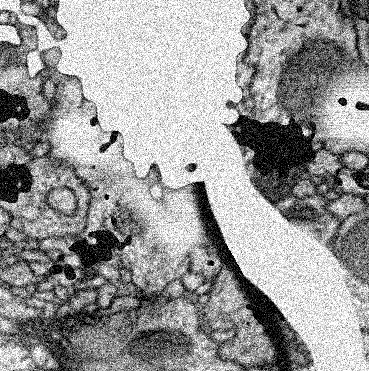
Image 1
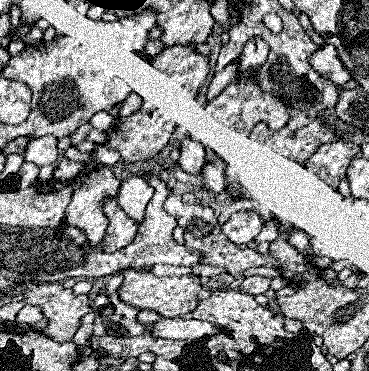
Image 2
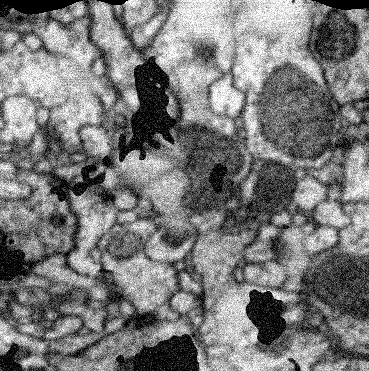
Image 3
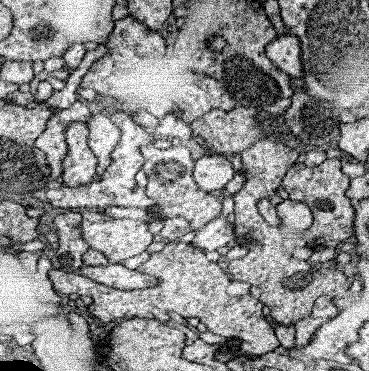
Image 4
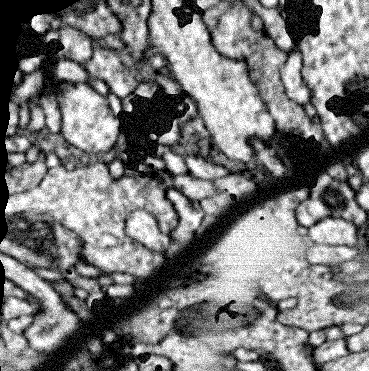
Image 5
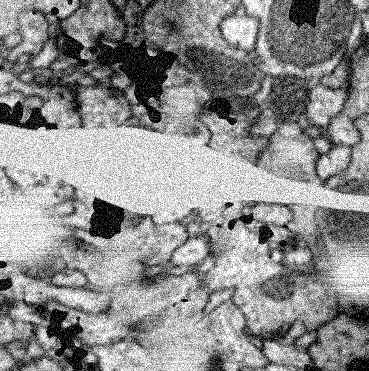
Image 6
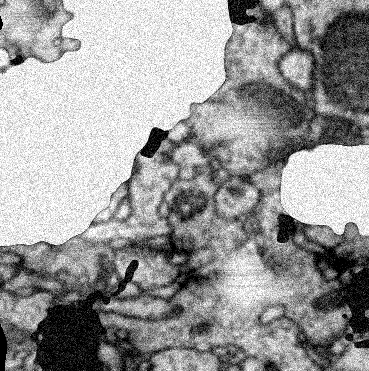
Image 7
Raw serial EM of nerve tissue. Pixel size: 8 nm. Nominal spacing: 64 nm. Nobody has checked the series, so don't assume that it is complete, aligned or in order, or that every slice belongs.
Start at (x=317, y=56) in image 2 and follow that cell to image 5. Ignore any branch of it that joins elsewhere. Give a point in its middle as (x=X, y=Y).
(x=297, y=91)

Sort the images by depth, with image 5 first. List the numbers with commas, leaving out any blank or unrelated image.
5, 1, 3, 6, 7, 4, 2

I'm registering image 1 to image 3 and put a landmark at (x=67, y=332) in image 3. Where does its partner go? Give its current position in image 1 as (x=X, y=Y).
(x=83, y=304)

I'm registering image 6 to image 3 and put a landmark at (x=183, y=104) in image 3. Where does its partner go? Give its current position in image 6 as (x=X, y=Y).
(x=191, y=29)

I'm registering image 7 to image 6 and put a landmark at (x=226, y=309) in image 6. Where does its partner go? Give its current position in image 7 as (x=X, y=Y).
(x=280, y=325)

